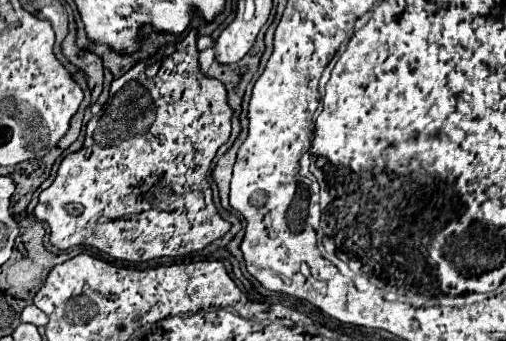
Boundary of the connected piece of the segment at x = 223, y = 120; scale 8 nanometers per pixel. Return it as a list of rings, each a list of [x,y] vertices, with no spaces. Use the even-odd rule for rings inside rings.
[[[188,31],[176,45],[176,53],[162,61],[156,77],[148,77],[144,65],[138,63],[114,79],[110,96],[117,92],[102,113],[86,125],[84,147],[64,157],[54,183],[40,193],[34,215],[48,223],[50,243],[58,249],[88,245],[92,221],[98,217],[122,219],[131,215],[133,221],[146,225],[157,220],[156,211],[184,213],[186,245],[166,251],[170,257],[200,251],[226,235],[230,223],[218,215],[212,203],[208,173],[218,147],[230,137],[232,109],[226,103],[226,89],[198,69],[196,31]],[[70,203],[82,205],[84,211],[80,215],[68,213]]]

